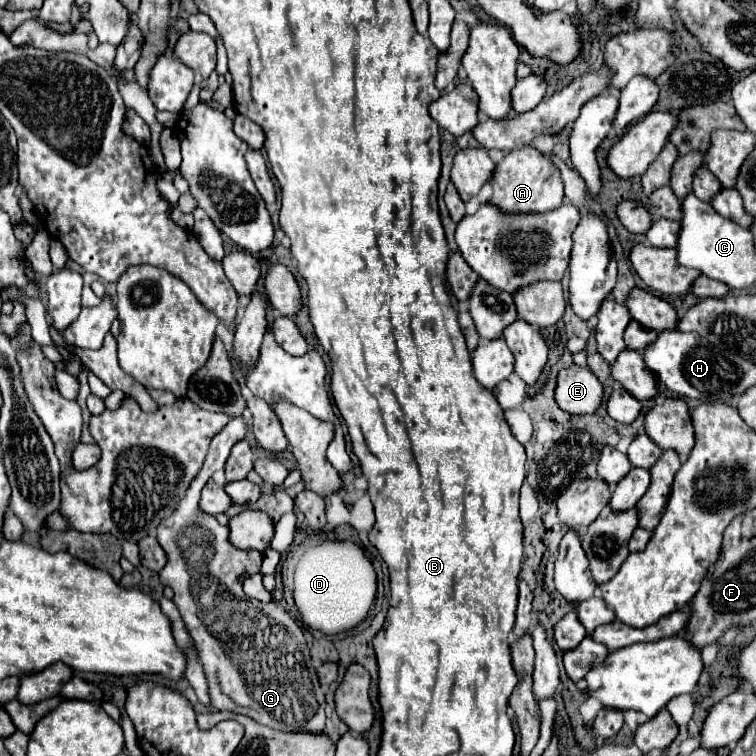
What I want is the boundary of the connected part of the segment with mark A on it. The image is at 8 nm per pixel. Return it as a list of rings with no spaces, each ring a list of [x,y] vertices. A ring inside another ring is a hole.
[[[523,146],[511,150],[501,164],[497,164],[491,176],[493,194],[487,200],[491,206],[499,208],[503,214],[535,214],[549,212],[561,206],[563,202],[563,184],[555,166],[545,158],[537,148]]]

